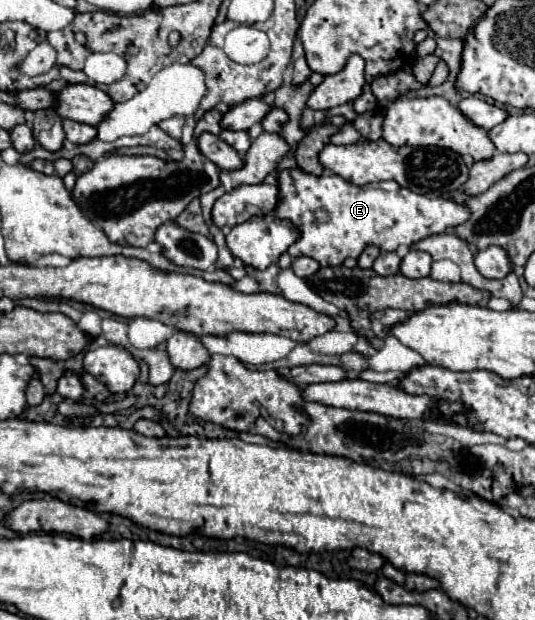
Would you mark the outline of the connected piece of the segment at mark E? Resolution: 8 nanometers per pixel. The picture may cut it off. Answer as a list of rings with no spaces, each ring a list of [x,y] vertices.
[[[281,169],[277,175],[277,187],[279,195],[283,195],[283,203],[275,207],[275,217],[289,219],[301,233],[287,253],[291,257],[313,257],[321,267],[341,265],[347,257],[357,259],[369,245],[375,245],[381,251],[395,251],[399,245],[411,247],[429,235],[465,223],[471,215],[467,207],[453,199],[417,195],[395,181],[357,187],[331,173],[313,177],[299,169]]]

